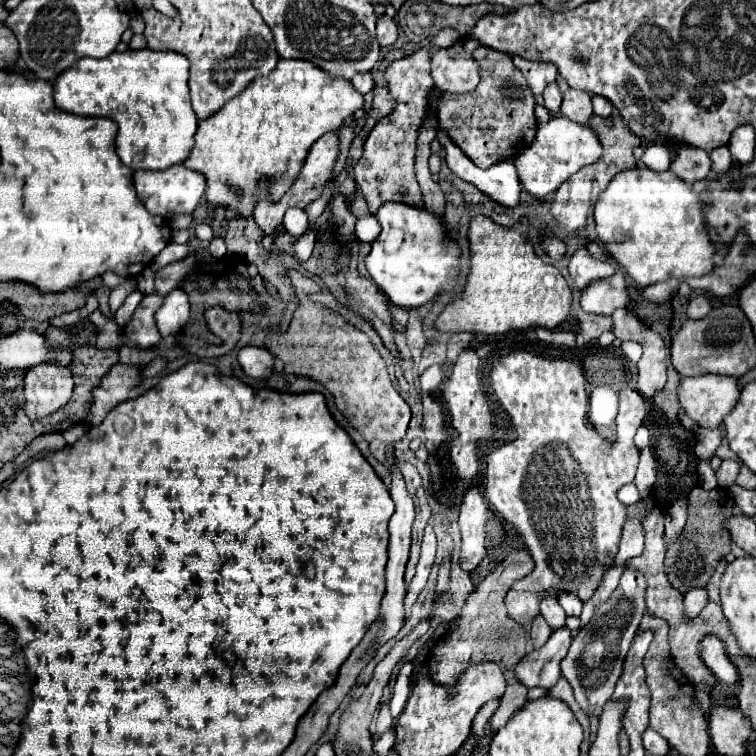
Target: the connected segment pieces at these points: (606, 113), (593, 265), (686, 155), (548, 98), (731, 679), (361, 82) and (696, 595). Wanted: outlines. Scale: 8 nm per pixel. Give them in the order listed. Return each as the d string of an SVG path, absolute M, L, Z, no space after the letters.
M595 95L595 97L593 97L593 113L607 119L607 117L611 117L611 113L613 113L613 105L611 105L607 99Z
M583 247L579 249L571 261L569 261L569 275L575 283L575 287L583 293L583 289L587 289L593 281L597 279L607 279L615 273L615 267L611 263L603 263L595 257L589 255L589 251Z
M681 149L681 155L671 163L671 171L689 185L701 181L711 171L709 153L703 149Z
M551 83L545 87L543 91L543 99L545 99L545 107L551 115L557 115L559 107L561 107L561 91L557 87L557 83Z
M707 635L701 641L699 653L701 653L703 663L709 667L709 671L725 687L727 695L733 695L735 693L735 687L739 685L739 677L737 677L735 665L731 663L731 659L729 659L729 655L725 651L723 641L717 635Z
M359 73L359 75L355 75L355 79L353 79L353 87L355 87L361 95L369 93L369 91L371 91L371 87L373 87L371 73Z
M691 589L685 595L685 617L687 619L697 617L705 605L707 605L707 589Z

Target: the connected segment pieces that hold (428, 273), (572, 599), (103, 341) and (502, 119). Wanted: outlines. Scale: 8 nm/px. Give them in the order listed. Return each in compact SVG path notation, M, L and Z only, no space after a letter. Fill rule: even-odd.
M385 203L377 219L381 221L381 235L373 241L371 253L365 257L365 267L377 287L389 297L391 305L403 309L421 307L455 285L459 247L447 241L443 223L435 215L403 203Z
M561 593L559 595L559 605L565 609L565 613L569 617L579 617L581 609L583 609L583 601L579 601L579 597L575 597L573 593Z
M93 311L89 315L89 321L97 325L100 331L97 337L97 349L115 349L121 345L119 339L119 325L113 319L107 319L101 315L101 311Z
M477 47L475 61L479 63L481 75L479 87L467 95L441 93L437 101L437 121L439 129L447 131L449 139L459 145L477 167L487 169L497 161L515 157L535 139L535 99L531 91L527 91L527 81L523 79L523 73L515 69L511 55L489 47Z

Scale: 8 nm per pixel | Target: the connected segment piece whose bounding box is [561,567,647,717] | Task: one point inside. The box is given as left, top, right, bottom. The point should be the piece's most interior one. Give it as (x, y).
(595, 660)

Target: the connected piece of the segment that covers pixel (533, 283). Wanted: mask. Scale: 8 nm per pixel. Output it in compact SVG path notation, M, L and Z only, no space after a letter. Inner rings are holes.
M477 215L469 223L467 239L471 247L471 265L469 265L469 275L467 283L463 287L461 297L455 303L449 303L449 307L443 309L443 313L435 319L435 329L437 331L447 331L447 333L479 333L479 335L501 335L507 331L515 329L529 329L529 327L545 327L545 329L555 329L565 321L571 309L571 289L567 287L563 275L559 273L557 267L545 265L533 251L533 247L525 241L521 231L527 227L523 221L515 229L505 229L491 219Z

